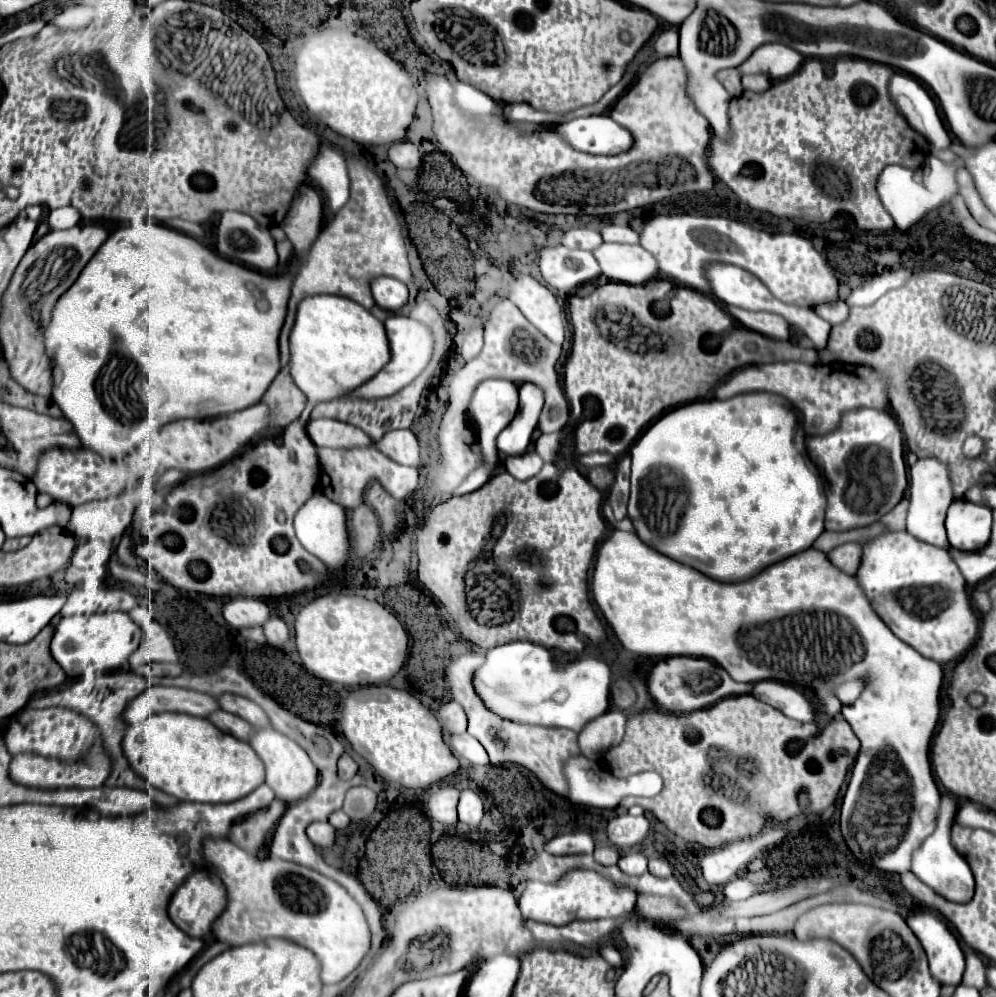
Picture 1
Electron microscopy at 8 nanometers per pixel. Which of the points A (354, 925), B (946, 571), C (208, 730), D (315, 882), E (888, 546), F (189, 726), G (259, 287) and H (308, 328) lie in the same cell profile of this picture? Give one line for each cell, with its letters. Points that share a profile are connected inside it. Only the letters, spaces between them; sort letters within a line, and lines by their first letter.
A D
B E
C F
G
H

